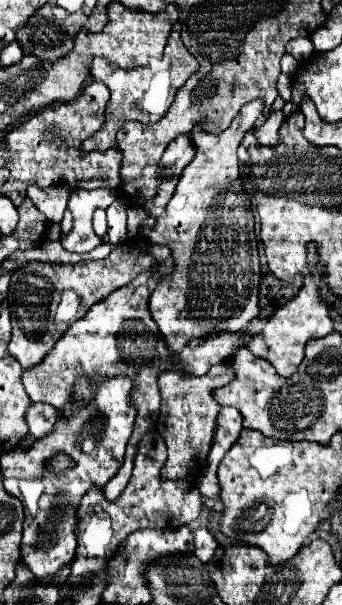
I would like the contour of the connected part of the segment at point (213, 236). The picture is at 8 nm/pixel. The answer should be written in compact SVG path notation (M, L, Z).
M257 99L257 101L251 101L247 105L241 107L239 115L231 121L231 125L221 131L221 133L205 133L201 129L193 129L193 141L197 145L197 153L195 153L195 159L185 167L179 183L177 183L177 189L175 189L175 195L173 199L167 203L167 217L163 217L163 221L159 221L161 229L163 231L163 237L165 237L165 243L161 245L169 245L173 249L173 271L169 273L169 277L165 277L165 281L157 281L151 297L149 297L149 311L151 311L151 317L153 321L157 323L167 347L173 351L173 353L181 353L181 349L193 341L193 339L205 339L209 335L223 335L223 333L237 333L241 327L245 327L251 319L255 319L259 315L259 281L261 281L261 263L259 263L259 253L257 253L257 237L255 237L255 223L253 223L253 213L251 213L251 205L249 205L249 197L243 197L239 195L241 191L239 189L231 189L233 183L239 181L239 159L237 159L237 147L241 145L241 139L243 135L255 125L255 121L261 117L261 109L263 109L263 101Z

